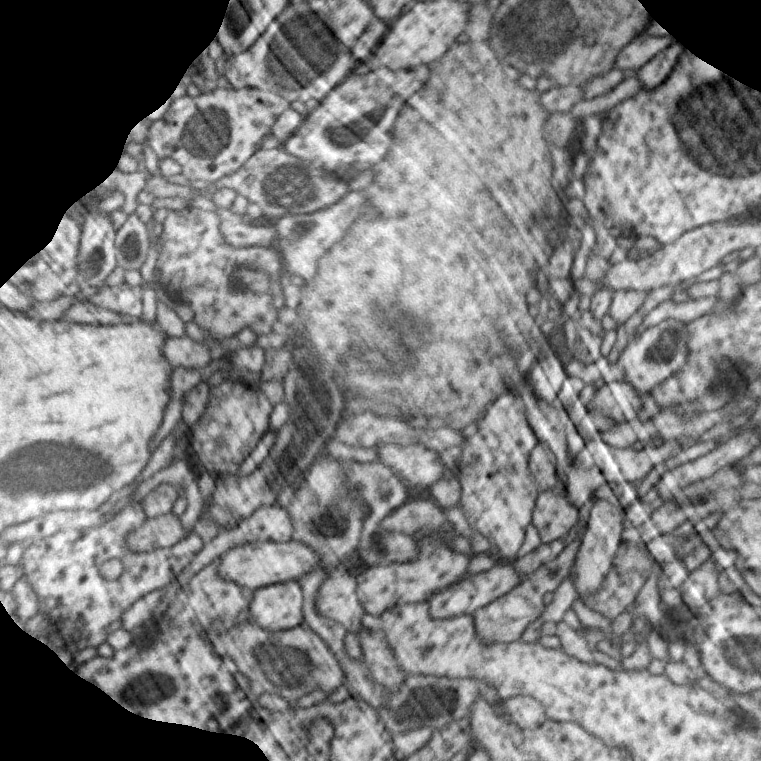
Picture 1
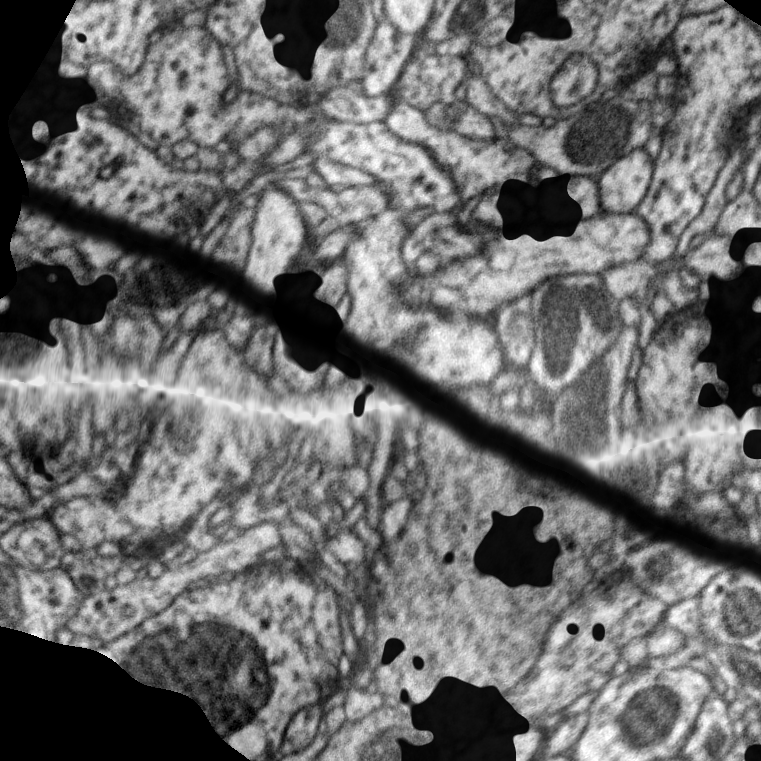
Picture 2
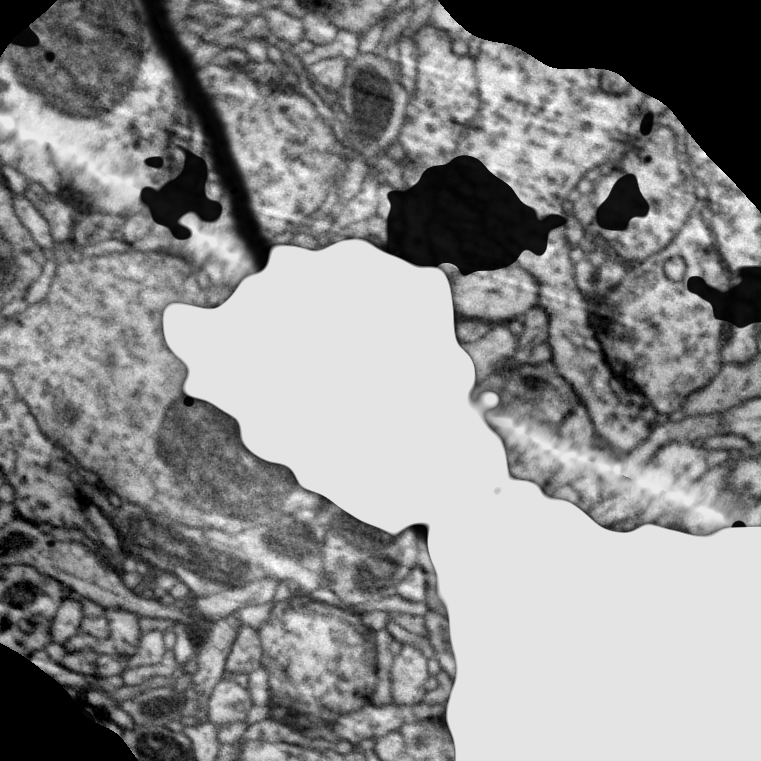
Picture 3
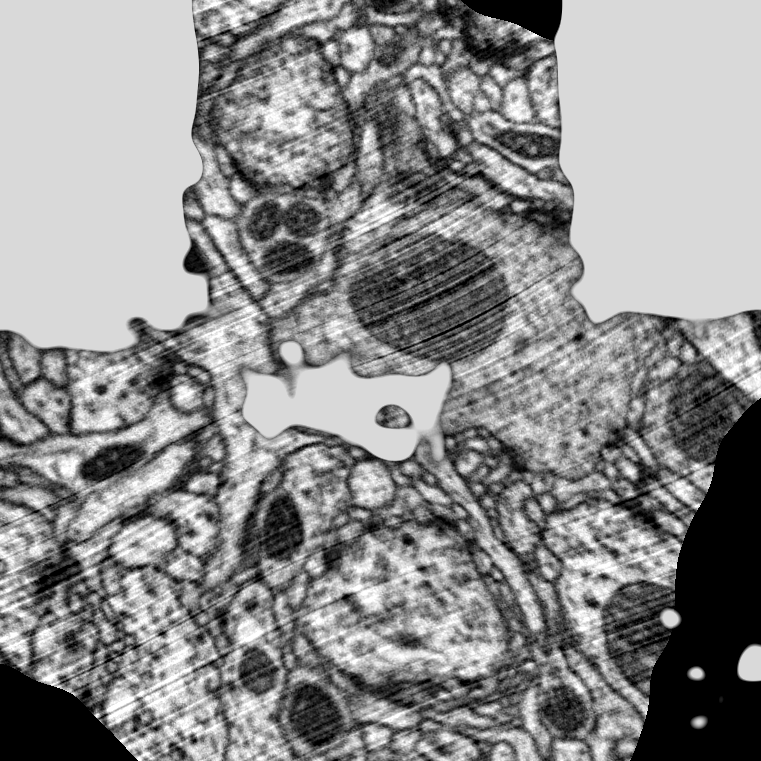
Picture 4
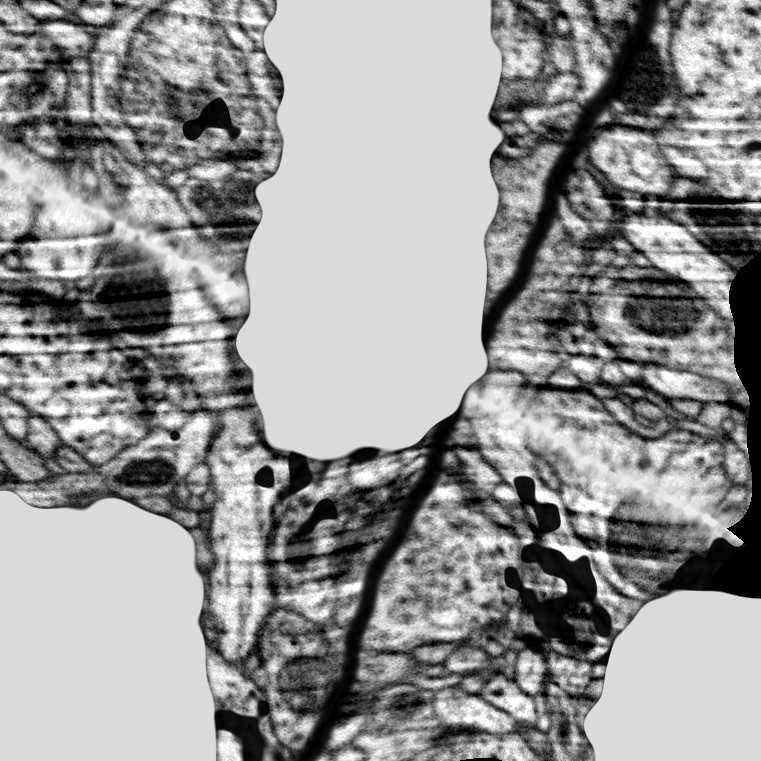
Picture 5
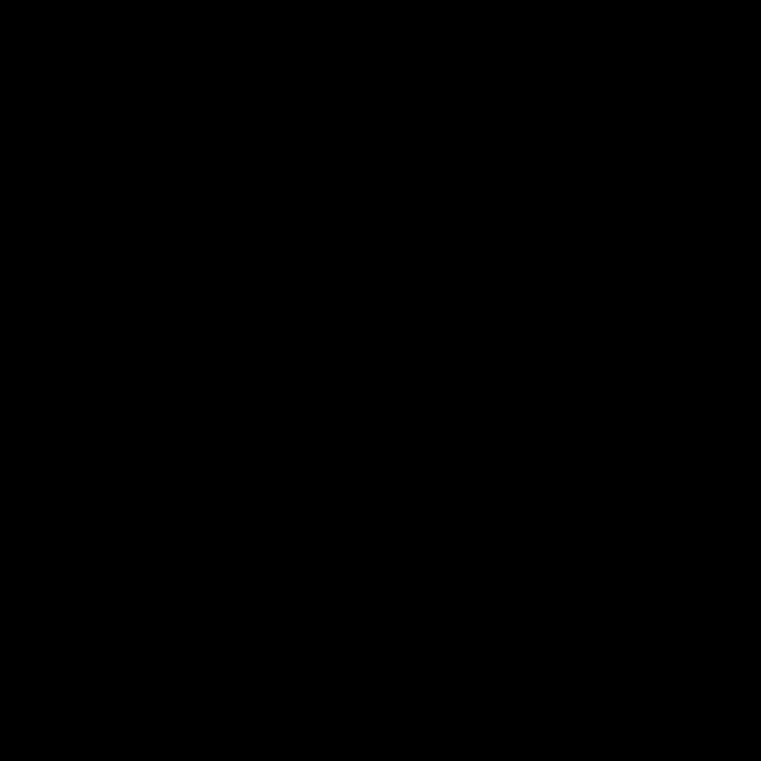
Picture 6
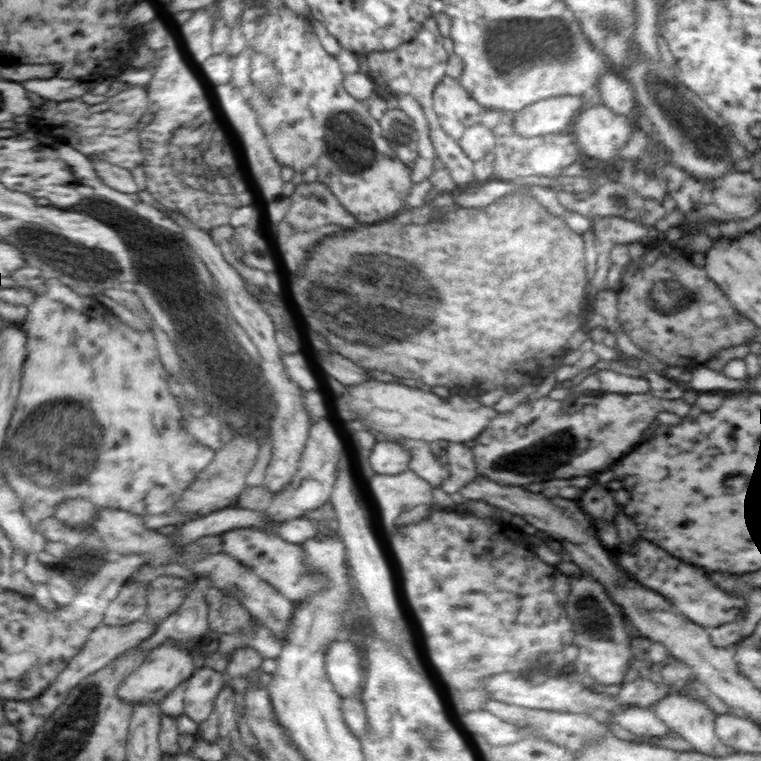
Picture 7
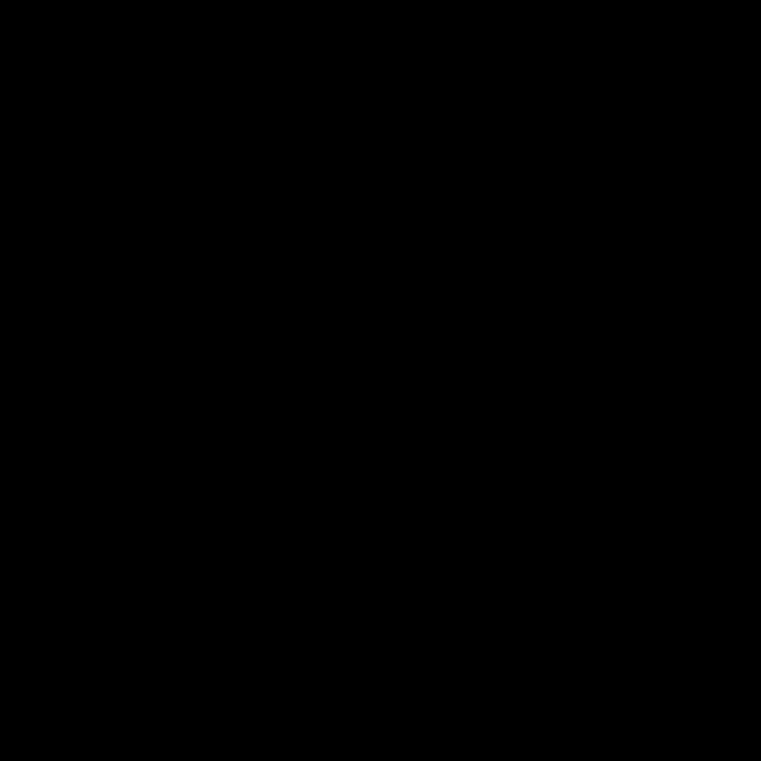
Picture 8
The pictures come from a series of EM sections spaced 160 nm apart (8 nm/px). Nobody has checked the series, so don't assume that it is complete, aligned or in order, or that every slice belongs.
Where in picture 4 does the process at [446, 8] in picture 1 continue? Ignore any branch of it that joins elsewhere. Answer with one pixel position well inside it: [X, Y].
[727, 337]

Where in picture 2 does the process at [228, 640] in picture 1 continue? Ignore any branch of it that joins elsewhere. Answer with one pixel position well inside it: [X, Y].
[587, 142]

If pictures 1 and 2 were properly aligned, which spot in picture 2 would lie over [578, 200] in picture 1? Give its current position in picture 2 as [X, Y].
[371, 600]

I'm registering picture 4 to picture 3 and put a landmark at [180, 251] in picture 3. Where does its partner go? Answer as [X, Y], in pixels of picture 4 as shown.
[529, 465]

